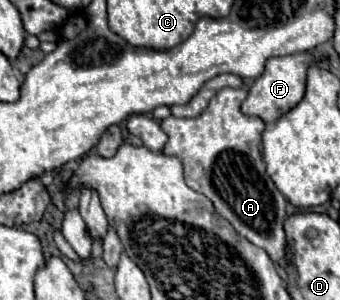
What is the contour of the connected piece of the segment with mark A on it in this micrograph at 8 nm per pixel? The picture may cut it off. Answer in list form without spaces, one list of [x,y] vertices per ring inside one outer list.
[[[222,88],[200,116],[168,116],[162,120],[160,126],[168,134],[164,154],[178,156],[182,160],[186,184],[208,196],[214,208],[218,208],[218,212],[234,226],[238,234],[246,236],[252,244],[266,248],[274,262],[286,266],[286,238],[282,228],[286,220],[286,198],[266,176],[266,164],[260,152],[264,122],[258,116],[246,116],[240,110],[246,96],[248,88]]]

